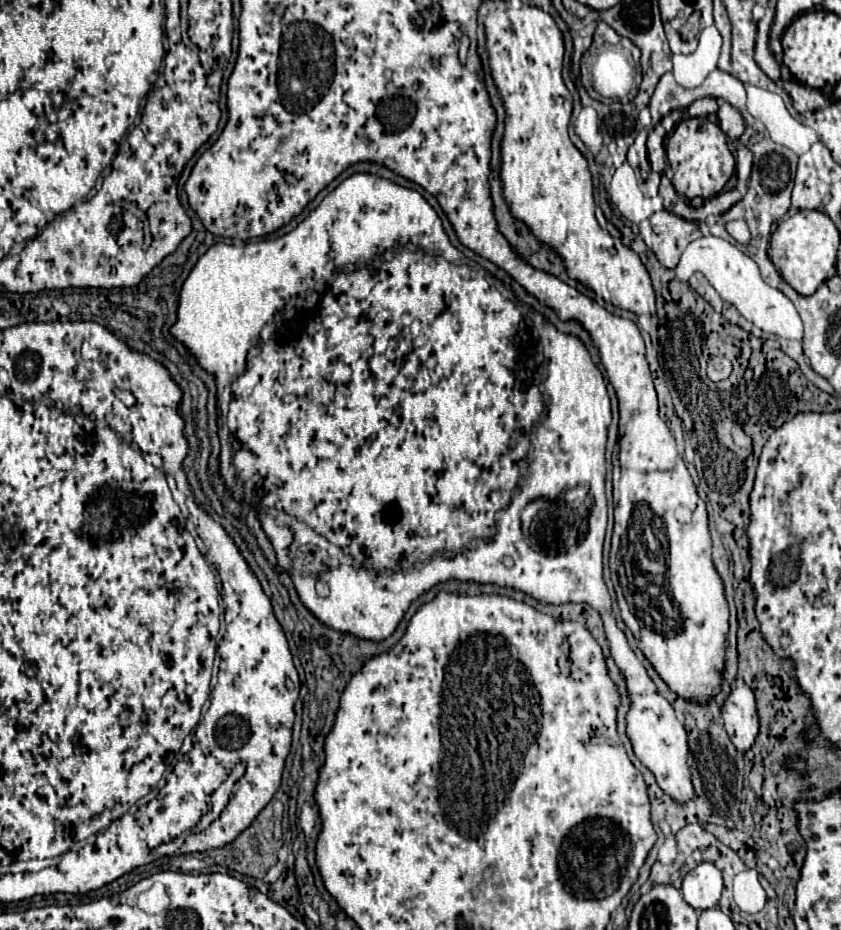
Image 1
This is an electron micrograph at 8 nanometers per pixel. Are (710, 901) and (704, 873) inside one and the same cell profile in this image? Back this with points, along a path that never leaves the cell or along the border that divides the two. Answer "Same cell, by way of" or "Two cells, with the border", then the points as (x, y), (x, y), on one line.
Same cell, by way of (705, 884)

